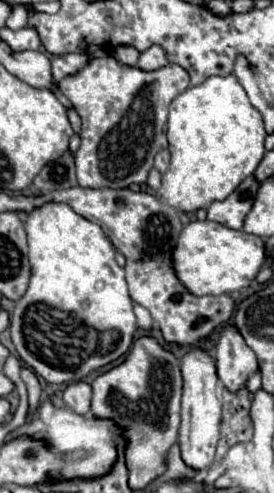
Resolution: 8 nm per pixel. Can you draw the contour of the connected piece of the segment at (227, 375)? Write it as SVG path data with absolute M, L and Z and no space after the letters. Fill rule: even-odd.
M232 326L224 328L214 350L214 362L220 382L230 390L236 392L238 388L246 386L248 376L258 370L256 354L246 346L240 332Z

